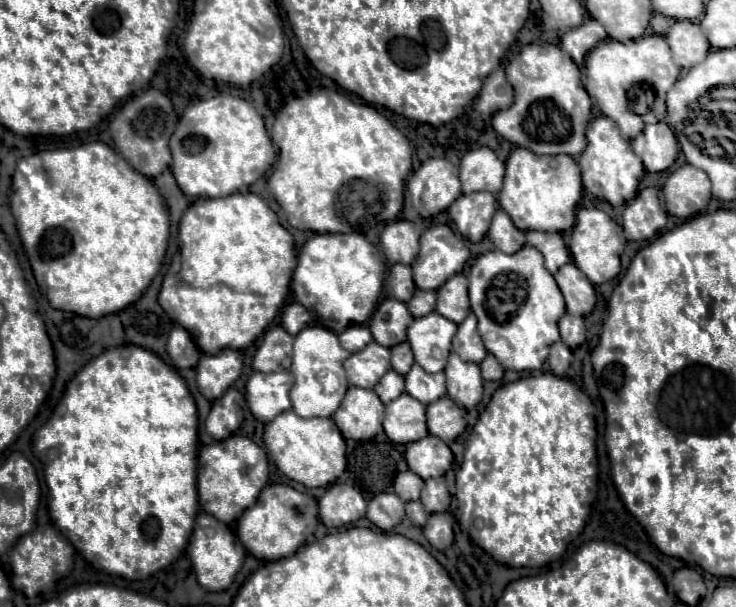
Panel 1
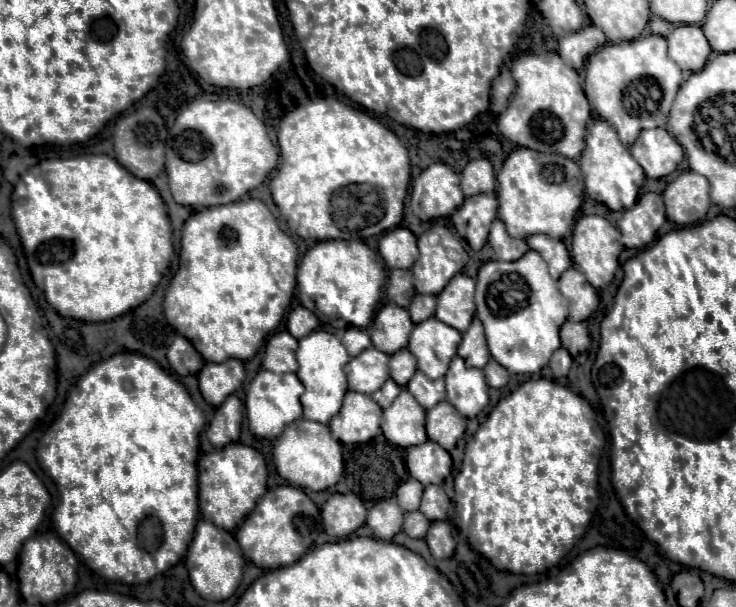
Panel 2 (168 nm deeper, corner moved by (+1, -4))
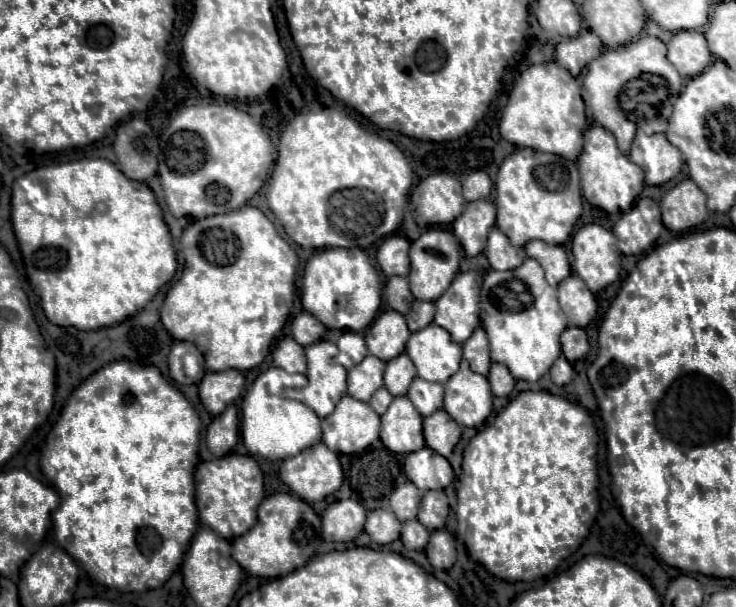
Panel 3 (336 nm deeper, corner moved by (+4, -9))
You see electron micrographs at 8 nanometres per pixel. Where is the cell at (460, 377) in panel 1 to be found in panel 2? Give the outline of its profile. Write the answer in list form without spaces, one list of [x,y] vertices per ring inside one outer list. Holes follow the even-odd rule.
[[[460,356],[450,362],[446,372],[446,394],[448,402],[462,416],[476,416],[488,404],[488,384],[484,372],[478,368],[468,368]]]

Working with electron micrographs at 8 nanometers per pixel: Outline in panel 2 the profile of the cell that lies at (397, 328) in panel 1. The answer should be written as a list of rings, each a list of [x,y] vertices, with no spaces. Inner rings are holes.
[[[386,304],[378,310],[376,318],[366,328],[366,332],[372,338],[372,344],[376,348],[392,354],[408,344],[408,336],[412,328],[414,328],[414,322],[410,320],[410,314],[406,308],[400,308],[396,304]]]

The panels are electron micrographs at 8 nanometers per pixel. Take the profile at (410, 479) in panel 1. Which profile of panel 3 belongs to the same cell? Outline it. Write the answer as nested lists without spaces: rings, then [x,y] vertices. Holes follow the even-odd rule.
[[[411,481],[397,485],[397,487],[389,493],[391,511],[397,515],[397,519],[399,519],[401,523],[405,523],[405,521],[417,517],[421,499],[423,499],[423,491],[417,489]]]

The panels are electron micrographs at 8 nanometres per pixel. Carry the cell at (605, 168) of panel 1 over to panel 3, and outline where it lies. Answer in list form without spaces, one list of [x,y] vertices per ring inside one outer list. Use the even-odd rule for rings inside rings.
[[[593,125],[583,133],[585,145],[583,153],[577,159],[583,197],[593,205],[607,213],[623,211],[627,213],[633,207],[633,201],[643,191],[643,171],[635,163],[631,163],[617,147],[613,133],[603,129],[601,125]]]

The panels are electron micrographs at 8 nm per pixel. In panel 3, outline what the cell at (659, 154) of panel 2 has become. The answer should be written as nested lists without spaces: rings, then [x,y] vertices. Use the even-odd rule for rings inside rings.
[[[639,131],[633,141],[629,159],[643,169],[647,185],[667,183],[679,175],[683,165],[681,151],[671,145],[663,133],[645,135]]]

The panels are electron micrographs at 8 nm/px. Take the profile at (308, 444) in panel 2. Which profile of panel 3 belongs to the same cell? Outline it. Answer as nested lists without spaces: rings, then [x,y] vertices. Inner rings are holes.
[[[317,443],[317,445],[309,447],[309,449],[303,449],[297,457],[285,459],[281,463],[279,475],[281,475],[283,483],[307,503],[323,501],[327,495],[335,493],[343,483],[343,469],[339,459],[337,459],[337,453],[327,449],[325,443]]]

